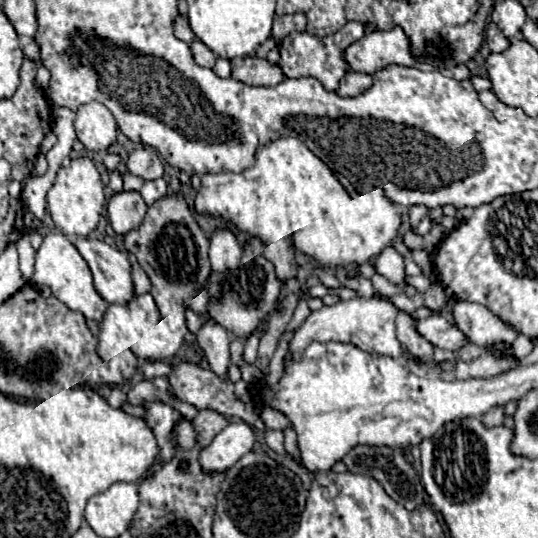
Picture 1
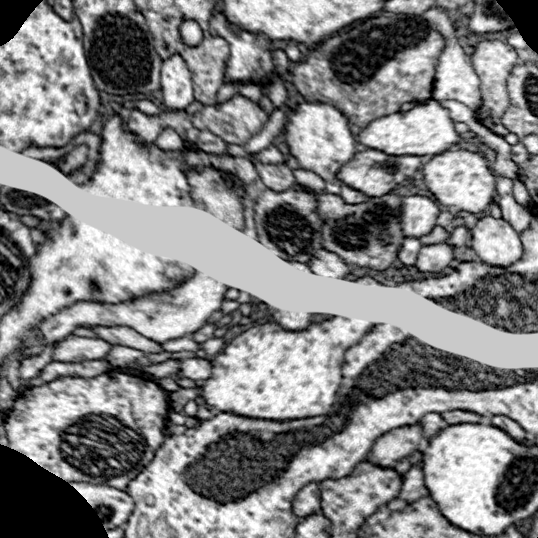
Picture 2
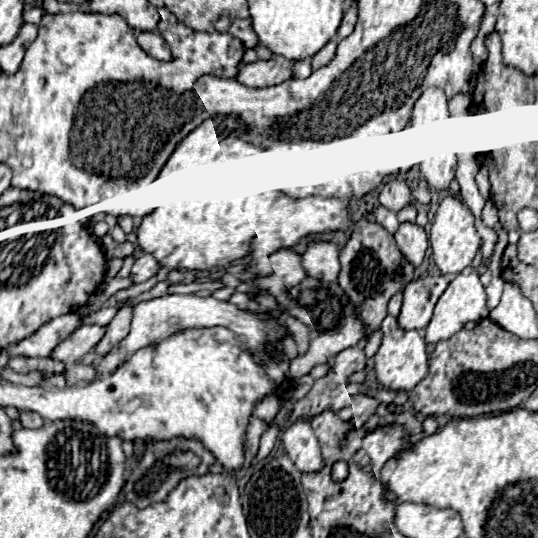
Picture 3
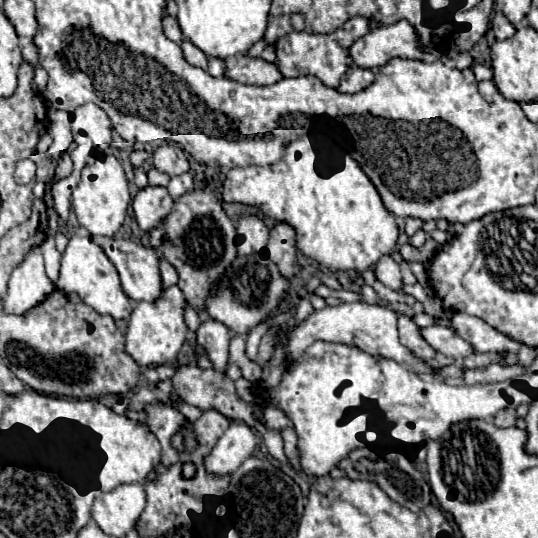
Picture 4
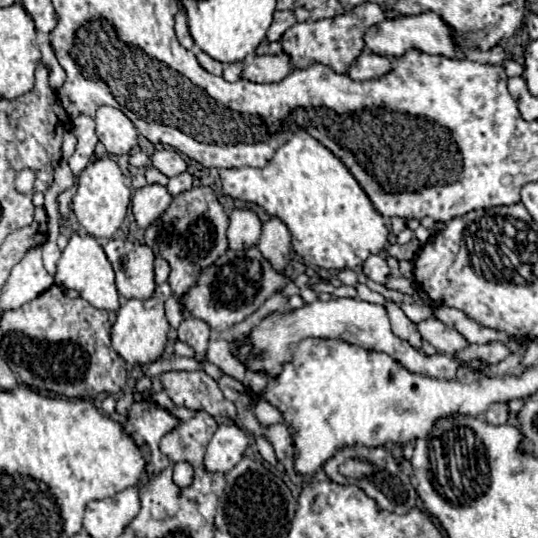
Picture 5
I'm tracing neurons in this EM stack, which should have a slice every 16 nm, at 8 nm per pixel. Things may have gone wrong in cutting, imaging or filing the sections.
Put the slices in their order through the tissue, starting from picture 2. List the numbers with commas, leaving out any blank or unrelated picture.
2, 5, 3, 4, 1

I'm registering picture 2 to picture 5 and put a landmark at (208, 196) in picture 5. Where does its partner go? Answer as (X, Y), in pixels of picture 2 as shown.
(376, 263)

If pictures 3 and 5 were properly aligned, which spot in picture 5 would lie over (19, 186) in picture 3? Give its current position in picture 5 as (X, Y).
(509, 202)

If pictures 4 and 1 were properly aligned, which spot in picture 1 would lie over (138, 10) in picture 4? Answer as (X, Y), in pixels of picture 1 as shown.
(146, 8)

